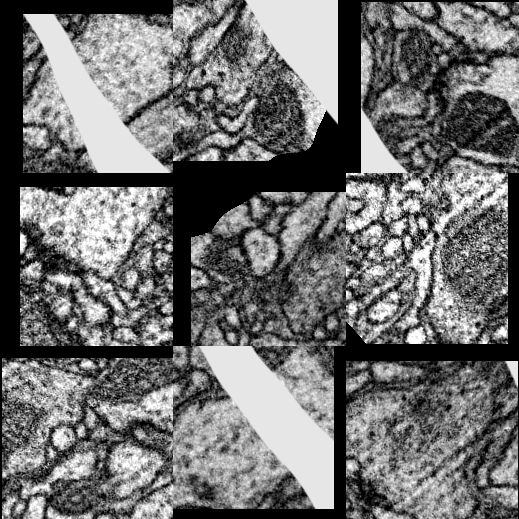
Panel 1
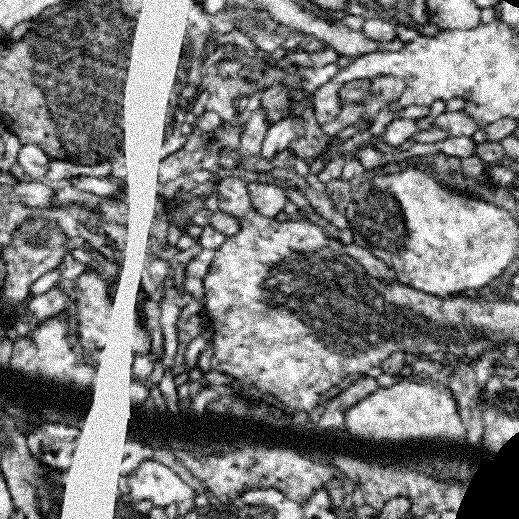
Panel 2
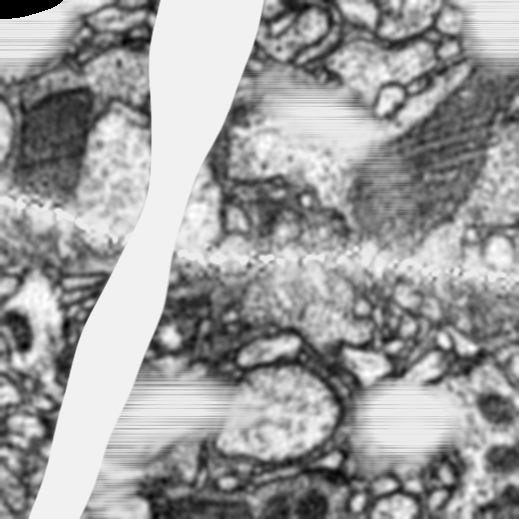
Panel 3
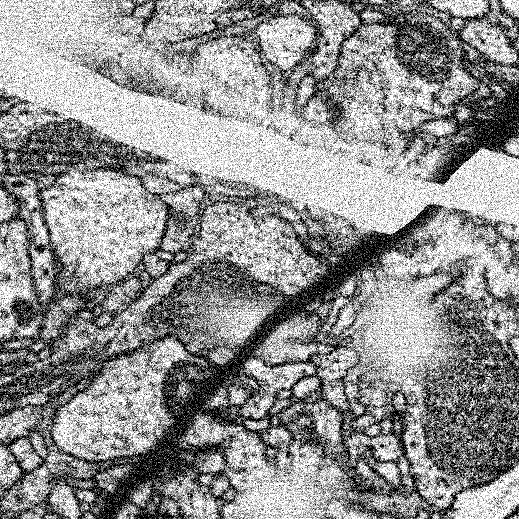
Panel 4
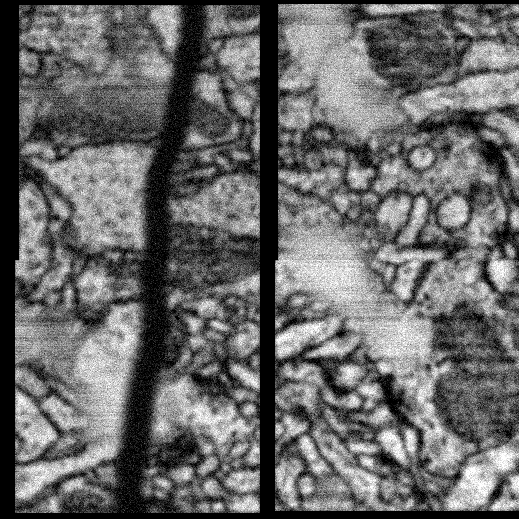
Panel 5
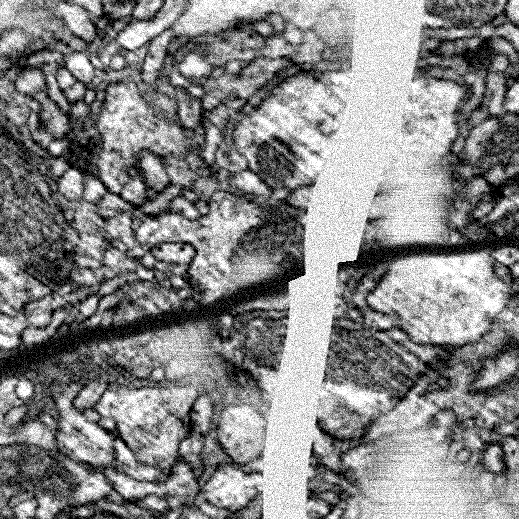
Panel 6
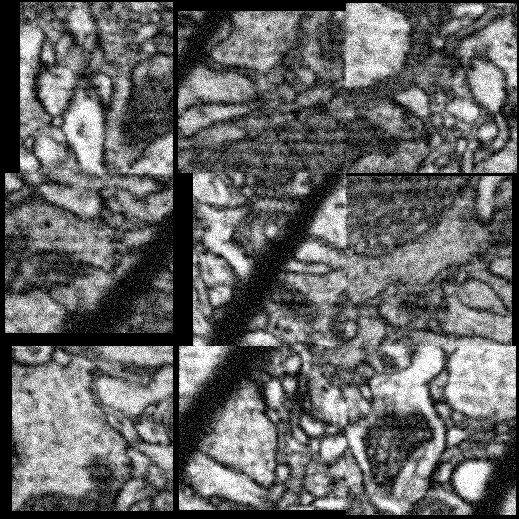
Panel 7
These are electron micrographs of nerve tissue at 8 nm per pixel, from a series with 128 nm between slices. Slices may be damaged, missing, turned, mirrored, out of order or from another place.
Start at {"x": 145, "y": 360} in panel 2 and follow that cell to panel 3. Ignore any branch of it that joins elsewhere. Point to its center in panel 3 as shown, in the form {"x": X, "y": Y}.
{"x": 391, "y": 97}

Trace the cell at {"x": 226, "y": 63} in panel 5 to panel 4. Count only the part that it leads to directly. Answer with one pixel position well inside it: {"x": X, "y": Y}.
{"x": 284, "y": 40}

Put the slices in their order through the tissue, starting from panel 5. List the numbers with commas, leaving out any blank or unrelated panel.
5, 4, 2, 6, 1, 7, 3

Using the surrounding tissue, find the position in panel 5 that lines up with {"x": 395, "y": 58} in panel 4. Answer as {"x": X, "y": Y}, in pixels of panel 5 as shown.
{"x": 376, "y": 66}

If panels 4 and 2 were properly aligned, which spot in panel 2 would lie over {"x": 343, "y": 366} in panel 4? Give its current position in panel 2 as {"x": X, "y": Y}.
{"x": 222, "y": 165}

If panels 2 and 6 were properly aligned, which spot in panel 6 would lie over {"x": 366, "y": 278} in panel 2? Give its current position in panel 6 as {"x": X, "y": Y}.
{"x": 300, "y": 220}

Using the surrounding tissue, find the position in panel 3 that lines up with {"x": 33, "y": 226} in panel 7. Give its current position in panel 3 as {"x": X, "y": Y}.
{"x": 95, "y": 65}

